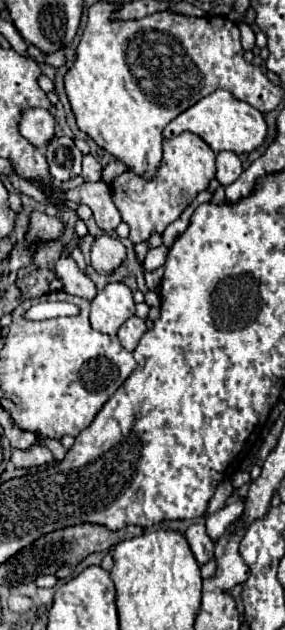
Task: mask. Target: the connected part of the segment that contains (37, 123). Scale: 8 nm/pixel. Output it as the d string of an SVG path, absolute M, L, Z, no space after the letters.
M28 107L28 109L22 109L18 129L20 129L20 135L26 141L30 141L34 147L44 147L54 137L54 117L46 109Z

